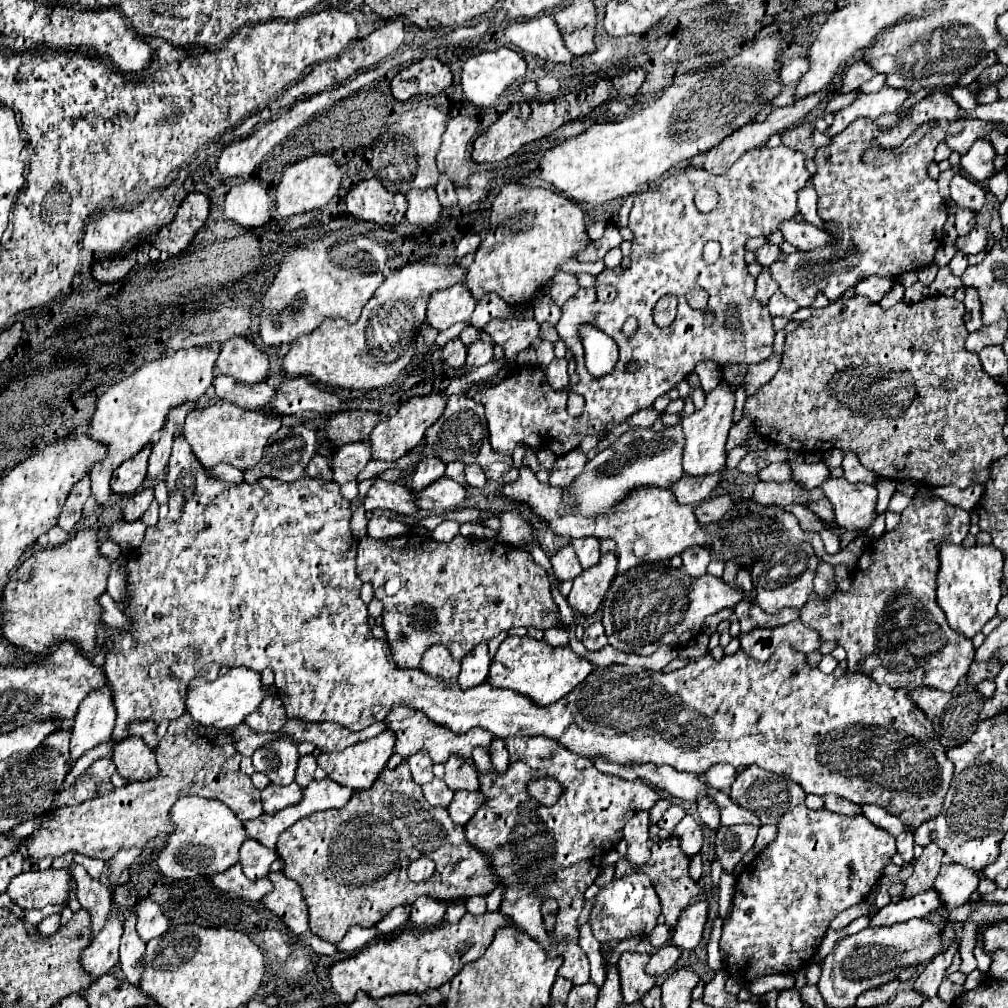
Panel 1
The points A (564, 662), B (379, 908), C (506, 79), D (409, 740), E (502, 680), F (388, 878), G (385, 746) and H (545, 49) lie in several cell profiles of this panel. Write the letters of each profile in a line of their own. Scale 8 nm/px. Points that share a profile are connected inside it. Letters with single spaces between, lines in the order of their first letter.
A E
B F
C
D
G
H

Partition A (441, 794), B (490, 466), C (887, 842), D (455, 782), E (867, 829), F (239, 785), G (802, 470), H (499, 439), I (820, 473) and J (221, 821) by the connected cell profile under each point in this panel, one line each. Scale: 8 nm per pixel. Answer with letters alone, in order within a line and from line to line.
A
B
C E
D
F
G I
H
J

